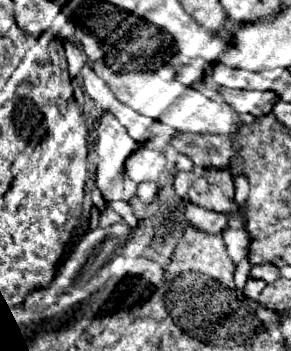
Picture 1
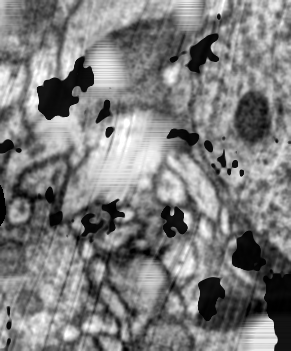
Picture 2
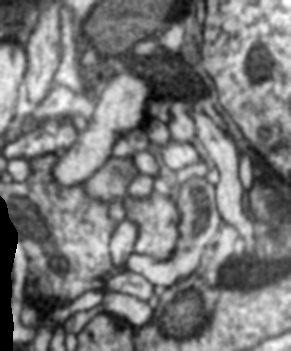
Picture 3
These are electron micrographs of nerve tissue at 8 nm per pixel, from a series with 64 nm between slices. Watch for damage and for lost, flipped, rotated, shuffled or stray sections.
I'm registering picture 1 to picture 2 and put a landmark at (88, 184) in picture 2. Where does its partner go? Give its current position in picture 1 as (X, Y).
(211, 117)

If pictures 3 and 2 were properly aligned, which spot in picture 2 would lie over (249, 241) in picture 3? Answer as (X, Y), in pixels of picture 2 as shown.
(231, 292)

